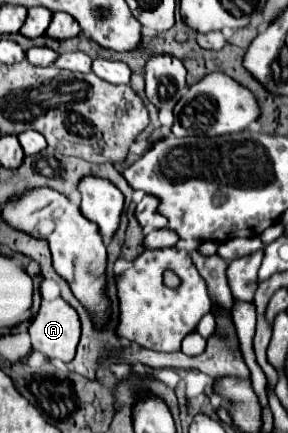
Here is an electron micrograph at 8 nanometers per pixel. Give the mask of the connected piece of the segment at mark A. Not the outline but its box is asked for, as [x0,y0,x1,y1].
[29,297,81,361]

